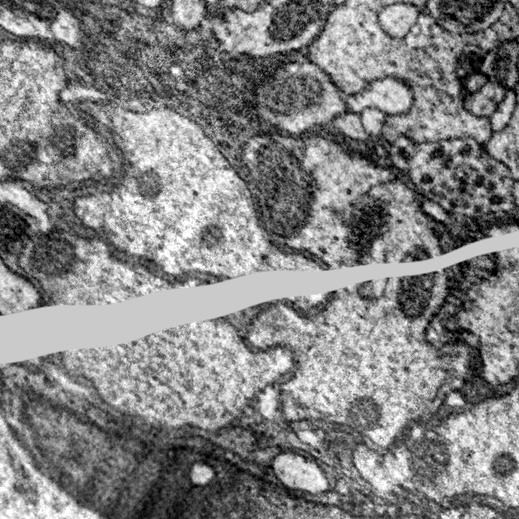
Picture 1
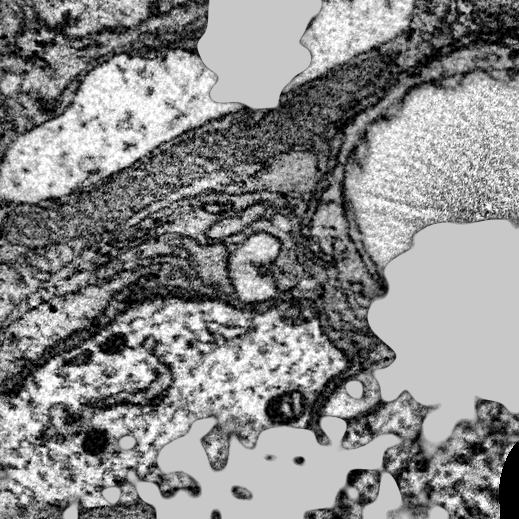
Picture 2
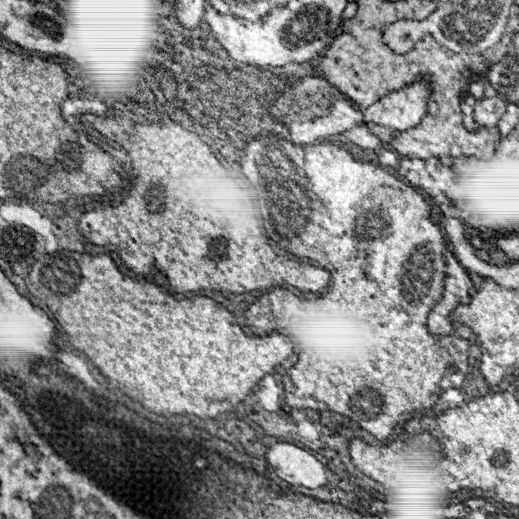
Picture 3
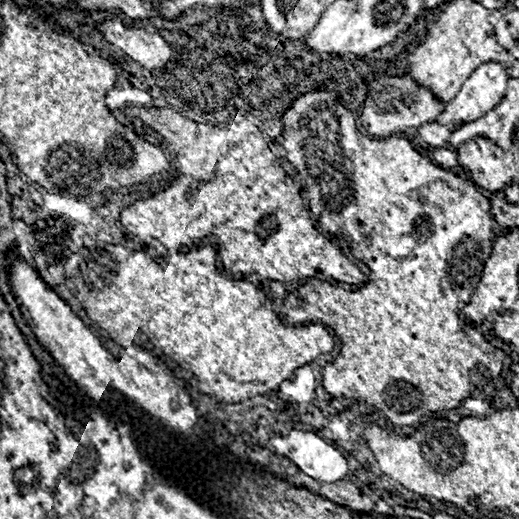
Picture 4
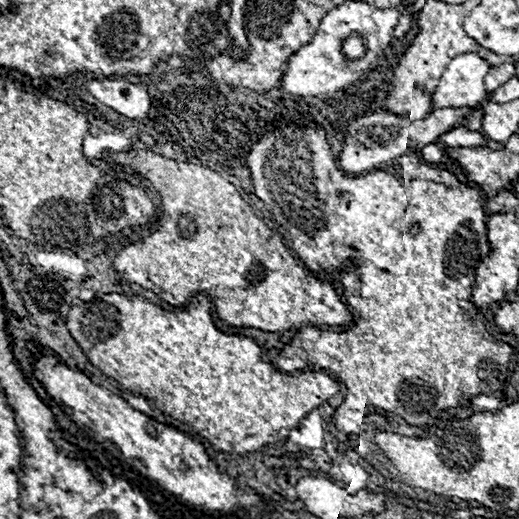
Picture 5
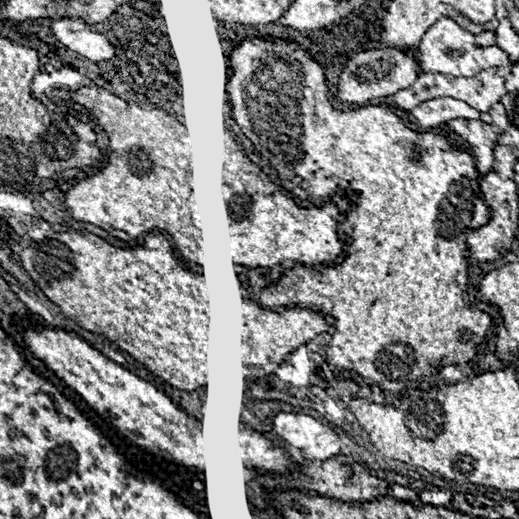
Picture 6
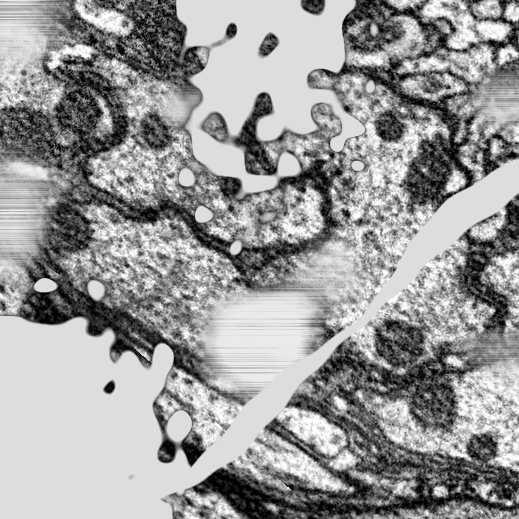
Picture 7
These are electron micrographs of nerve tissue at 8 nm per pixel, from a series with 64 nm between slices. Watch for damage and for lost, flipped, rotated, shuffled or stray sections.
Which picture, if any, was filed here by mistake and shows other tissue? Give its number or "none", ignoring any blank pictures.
2

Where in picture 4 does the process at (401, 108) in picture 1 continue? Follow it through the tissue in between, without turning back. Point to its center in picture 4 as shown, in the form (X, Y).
(485, 91)

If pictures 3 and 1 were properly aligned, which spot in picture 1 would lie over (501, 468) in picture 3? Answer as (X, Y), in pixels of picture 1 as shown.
(503, 475)

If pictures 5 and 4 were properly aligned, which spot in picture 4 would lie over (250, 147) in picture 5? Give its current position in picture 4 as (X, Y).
(280, 94)

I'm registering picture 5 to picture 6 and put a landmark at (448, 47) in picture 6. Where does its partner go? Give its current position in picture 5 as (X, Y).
(475, 76)

